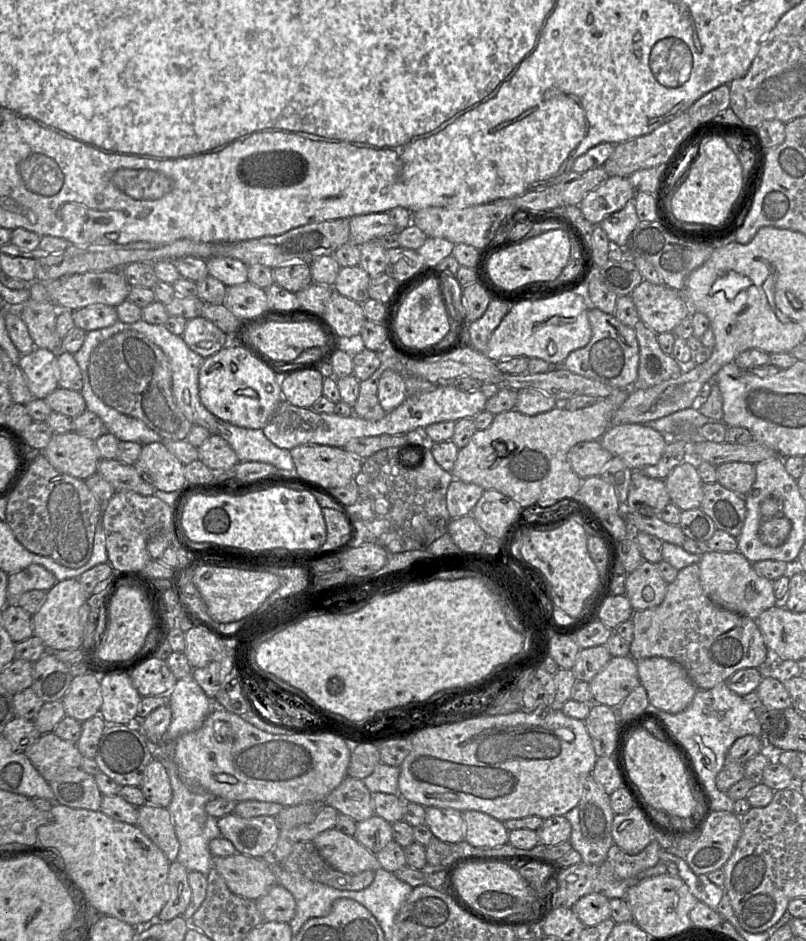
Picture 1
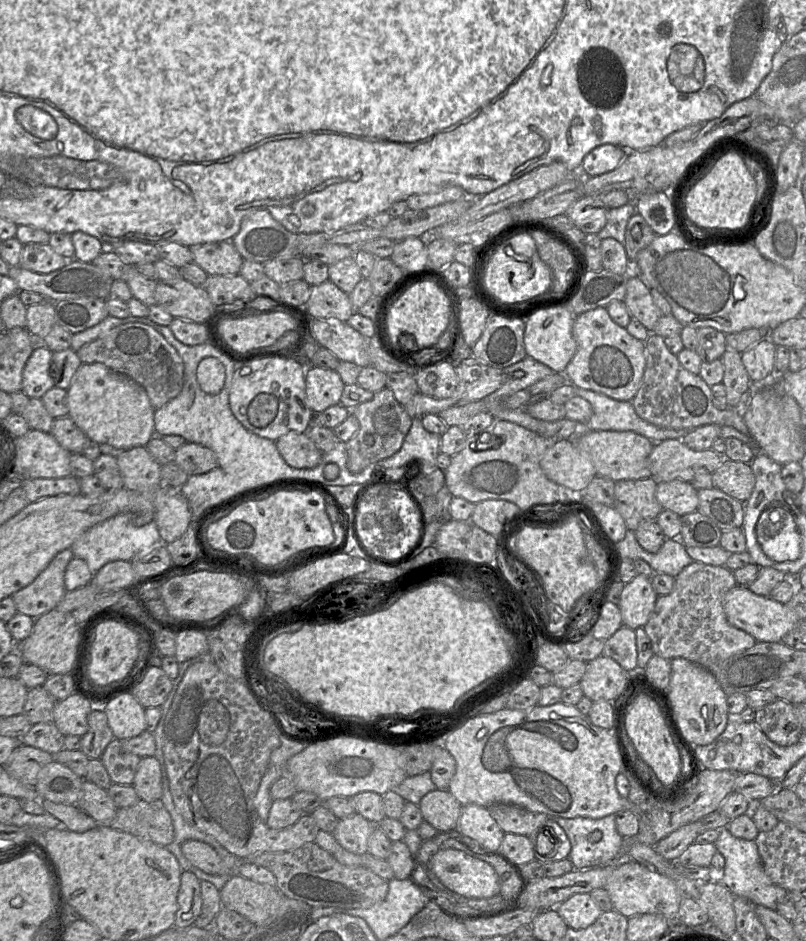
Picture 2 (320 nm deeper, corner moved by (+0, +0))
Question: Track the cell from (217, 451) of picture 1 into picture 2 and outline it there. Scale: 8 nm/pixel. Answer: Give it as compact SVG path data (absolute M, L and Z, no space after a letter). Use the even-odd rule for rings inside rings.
M185 442L176 449L174 463L189 476L194 476L213 470L218 465L218 460L211 449L197 443Z

